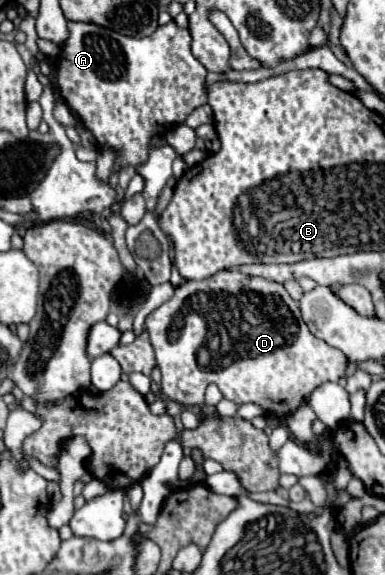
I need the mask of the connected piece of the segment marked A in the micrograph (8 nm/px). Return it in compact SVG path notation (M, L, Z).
M68 21L68 33L70 35L58 55L58 93L74 109L82 125L94 135L96 143L102 149L110 149L116 153L112 173L120 173L120 169L128 165L138 167L146 163L152 137L184 123L196 107L206 103L204 79L208 71L190 51L188 29L180 29L174 21L170 21L168 25L160 25L150 37L142 39L126 37L112 29L78 21Z

